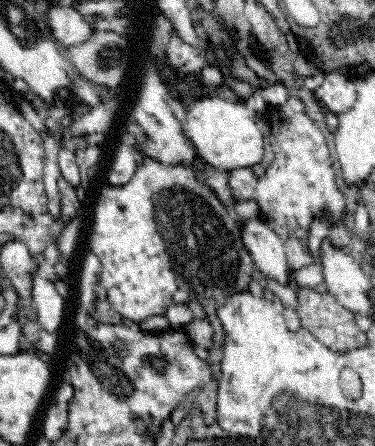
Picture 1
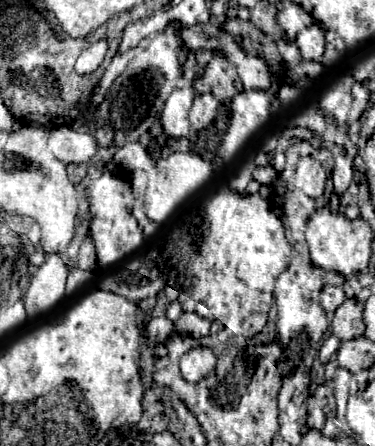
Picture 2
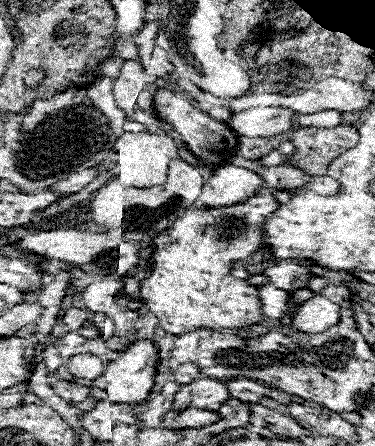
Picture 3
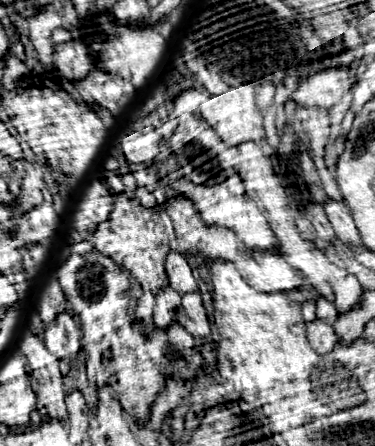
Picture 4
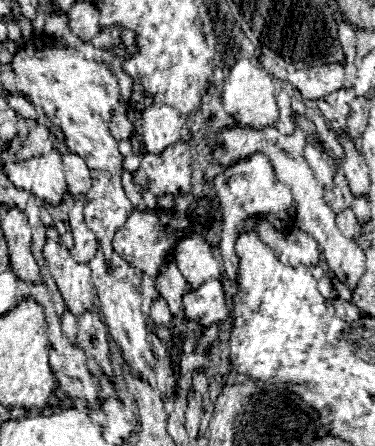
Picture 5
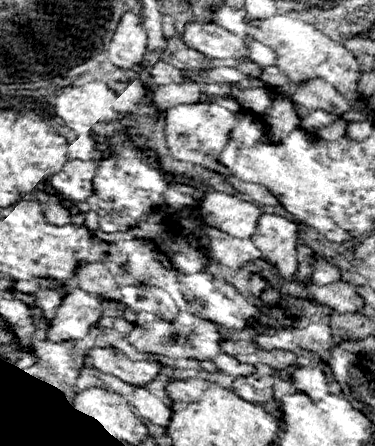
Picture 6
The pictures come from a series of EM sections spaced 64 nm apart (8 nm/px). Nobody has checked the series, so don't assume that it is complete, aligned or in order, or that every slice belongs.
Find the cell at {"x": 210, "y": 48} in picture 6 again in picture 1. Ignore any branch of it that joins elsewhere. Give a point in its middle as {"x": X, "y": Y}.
{"x": 350, "y": 288}

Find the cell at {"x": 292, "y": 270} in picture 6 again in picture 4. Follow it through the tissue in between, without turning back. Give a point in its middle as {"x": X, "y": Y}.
{"x": 194, "y": 318}

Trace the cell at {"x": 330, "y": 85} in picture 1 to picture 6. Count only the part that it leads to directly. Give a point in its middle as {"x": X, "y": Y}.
{"x": 127, "y": 47}

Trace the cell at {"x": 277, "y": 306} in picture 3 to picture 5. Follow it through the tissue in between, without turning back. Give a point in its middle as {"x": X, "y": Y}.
{"x": 170, "y": 284}

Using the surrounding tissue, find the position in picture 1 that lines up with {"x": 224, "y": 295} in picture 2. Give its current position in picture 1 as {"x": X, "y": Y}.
{"x": 150, "y": 282}

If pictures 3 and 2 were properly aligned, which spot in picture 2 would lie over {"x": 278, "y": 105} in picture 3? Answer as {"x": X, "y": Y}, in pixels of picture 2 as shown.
{"x": 31, "y": 287}

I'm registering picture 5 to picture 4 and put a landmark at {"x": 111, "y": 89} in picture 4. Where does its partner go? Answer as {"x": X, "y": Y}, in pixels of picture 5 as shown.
{"x": 118, "y": 34}

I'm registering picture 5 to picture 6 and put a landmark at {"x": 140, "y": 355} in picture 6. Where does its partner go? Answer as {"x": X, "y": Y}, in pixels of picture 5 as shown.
{"x": 37, "y": 255}

